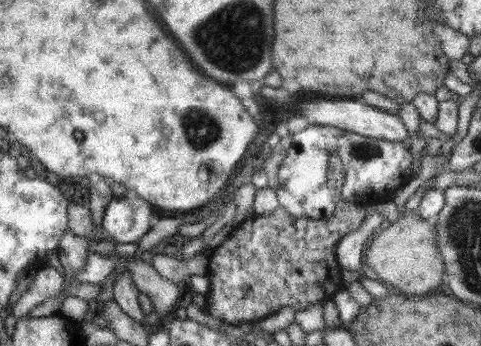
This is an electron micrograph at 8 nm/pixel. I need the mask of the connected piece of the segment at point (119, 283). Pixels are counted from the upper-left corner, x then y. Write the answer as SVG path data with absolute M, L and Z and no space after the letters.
M121 272L112 282L112 301L132 320L142 324L144 312L137 302L138 292L134 286L129 272Z

